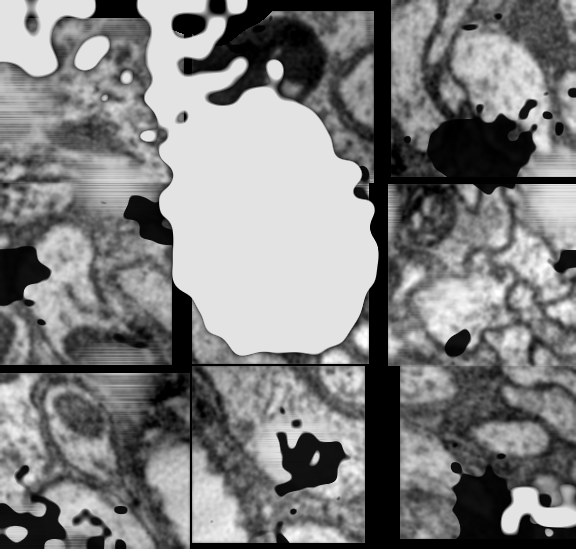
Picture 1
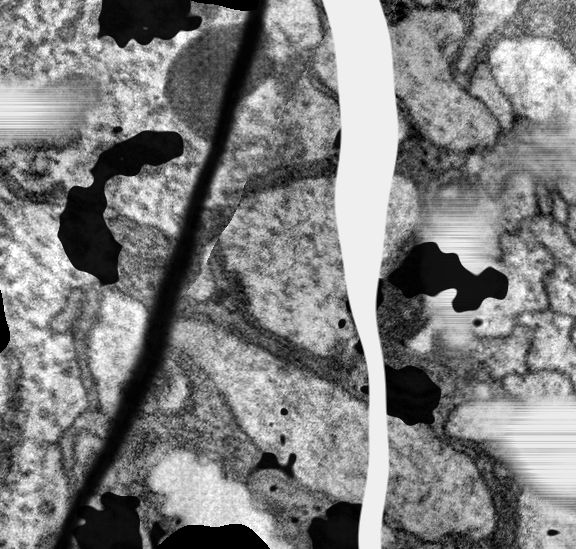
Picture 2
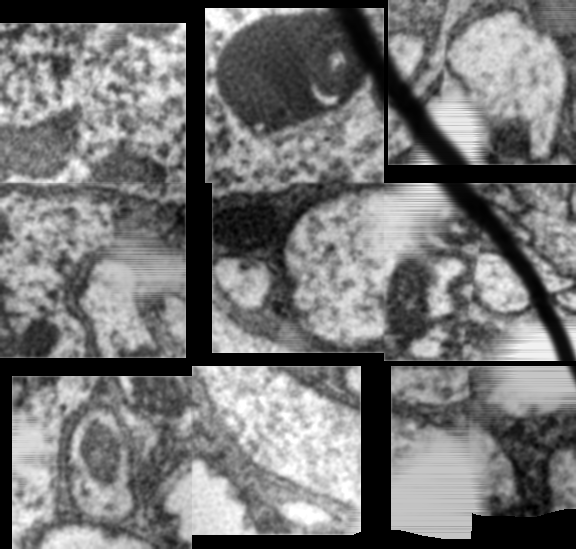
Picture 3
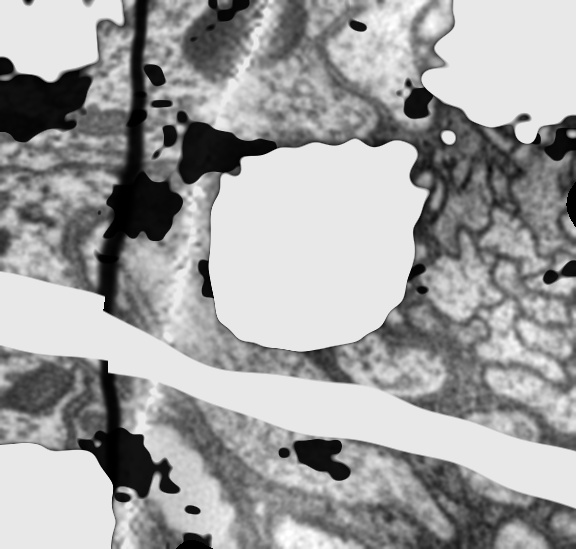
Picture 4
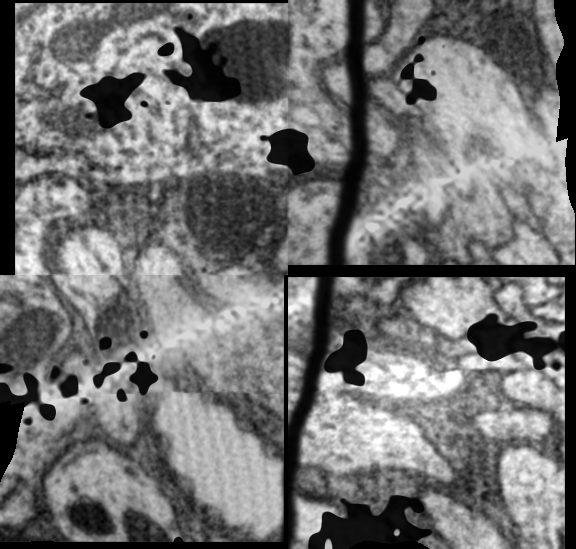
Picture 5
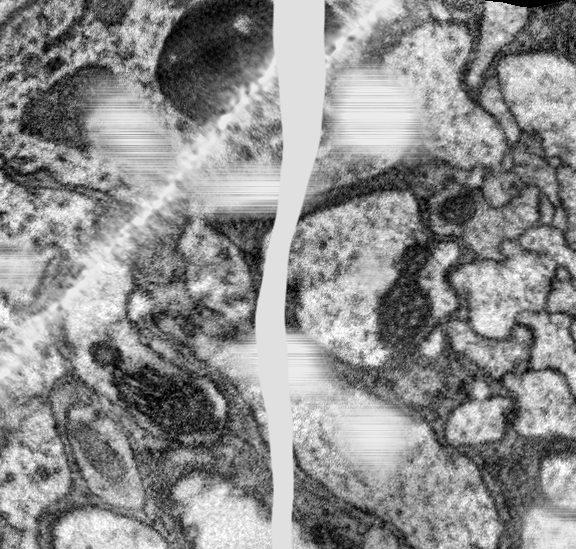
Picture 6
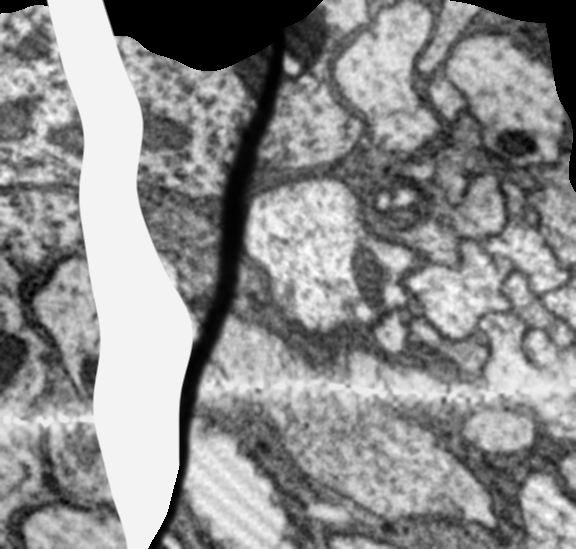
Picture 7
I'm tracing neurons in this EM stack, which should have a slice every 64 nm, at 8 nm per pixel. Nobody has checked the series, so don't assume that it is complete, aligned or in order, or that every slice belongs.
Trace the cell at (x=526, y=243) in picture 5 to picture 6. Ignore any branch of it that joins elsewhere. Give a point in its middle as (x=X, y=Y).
(x=546, y=240)

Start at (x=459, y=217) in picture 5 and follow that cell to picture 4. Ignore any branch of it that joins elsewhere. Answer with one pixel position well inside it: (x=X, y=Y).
(x=473, y=207)

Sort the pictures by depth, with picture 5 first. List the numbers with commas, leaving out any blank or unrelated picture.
5, 4, 1, 7, 3, 2, 6

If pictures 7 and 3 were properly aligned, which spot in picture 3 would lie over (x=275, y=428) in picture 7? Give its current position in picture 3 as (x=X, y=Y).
(x=227, y=429)

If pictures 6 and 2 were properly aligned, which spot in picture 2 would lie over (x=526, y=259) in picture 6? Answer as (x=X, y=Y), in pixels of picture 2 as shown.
(x=527, y=257)

